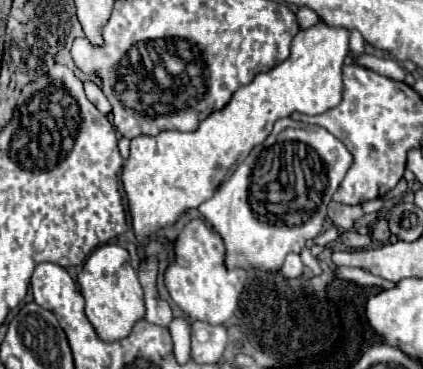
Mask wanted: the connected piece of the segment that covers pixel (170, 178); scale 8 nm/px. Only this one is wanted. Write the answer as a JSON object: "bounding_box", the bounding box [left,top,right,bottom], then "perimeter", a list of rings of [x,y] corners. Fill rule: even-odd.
{"bounding_box":[122,21,350,241],"perimeter":[[[324,21],[308,29],[300,29],[292,39],[292,53],[286,61],[276,65],[266,73],[258,73],[256,79],[244,87],[240,87],[226,109],[212,113],[204,119],[194,133],[180,133],[180,131],[166,131],[156,137],[136,137],[130,143],[130,157],[122,169],[122,187],[128,199],[128,213],[132,219],[132,229],[138,241],[146,241],[154,237],[160,229],[174,225],[186,211],[198,209],[200,203],[208,201],[220,183],[240,165],[248,153],[260,145],[272,131],[274,121],[282,117],[290,117],[290,113],[306,113],[306,115],[320,115],[342,101],[342,67],[344,59],[350,53],[350,31],[344,27],[332,27]]]}

